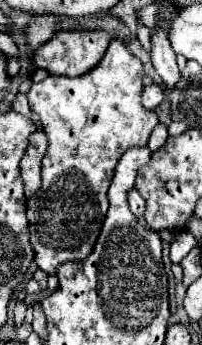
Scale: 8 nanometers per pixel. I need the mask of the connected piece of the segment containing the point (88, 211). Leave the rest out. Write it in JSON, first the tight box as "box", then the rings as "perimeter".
{"box":[27,40,159,274],"perimeter":[[[113,40],[107,54],[103,56],[103,62],[99,62],[99,66],[91,70],[91,74],[83,74],[83,78],[65,78],[49,74],[43,82],[33,82],[27,94],[29,106],[33,112],[39,114],[43,132],[49,140],[47,152],[41,160],[41,188],[33,198],[27,198],[29,242],[33,246],[37,266],[47,274],[55,274],[61,262],[83,260],[91,254],[109,208],[107,190],[111,186],[119,158],[125,150],[133,146],[147,146],[151,130],[159,122],[157,114],[141,104],[141,80],[141,60],[133,56],[121,42]]]}

